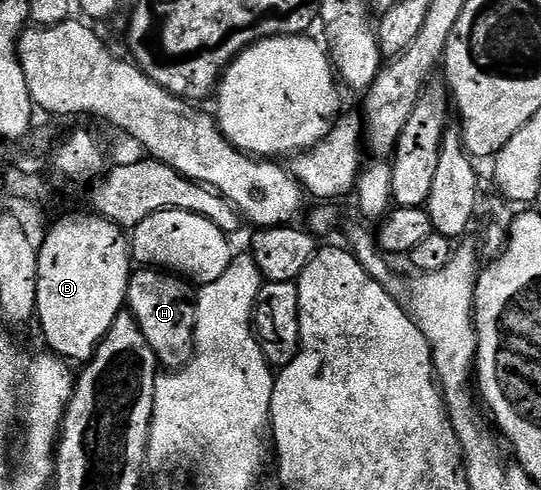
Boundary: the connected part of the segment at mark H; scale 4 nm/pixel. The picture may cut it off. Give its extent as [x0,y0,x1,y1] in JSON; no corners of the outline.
[127,267,196,371]

